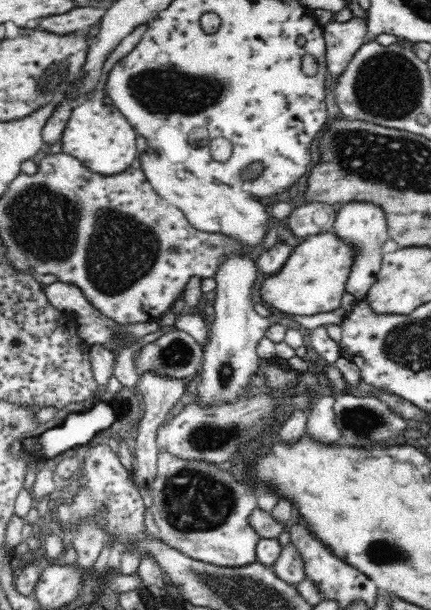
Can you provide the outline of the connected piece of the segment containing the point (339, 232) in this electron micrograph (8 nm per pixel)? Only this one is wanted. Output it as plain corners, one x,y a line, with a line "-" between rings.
350,202
341,205
331,228
332,234
345,241
353,251
353,264
345,282
345,292
360,300
375,282
382,263
383,245
390,240
385,225
385,213
373,203

